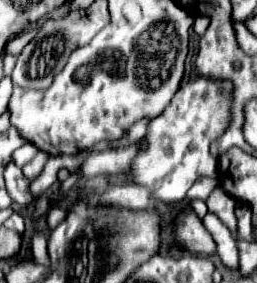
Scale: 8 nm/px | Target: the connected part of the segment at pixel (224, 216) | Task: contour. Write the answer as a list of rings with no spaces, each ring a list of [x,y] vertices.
[[[217,187],[217,189],[209,195],[209,199],[207,199],[205,203],[207,203],[209,211],[215,213],[215,215],[231,229],[231,233],[233,233],[233,237],[235,237],[235,227],[237,227],[237,221],[235,221],[235,217],[233,217],[235,201],[233,201],[221,187]]]

